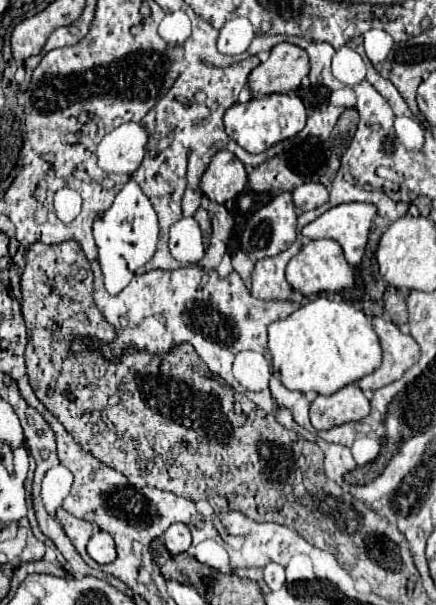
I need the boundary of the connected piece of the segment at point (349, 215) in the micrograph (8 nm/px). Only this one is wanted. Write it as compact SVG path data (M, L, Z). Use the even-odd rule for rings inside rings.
M362 202L340 204L324 212L314 222L306 224L302 228L302 236L310 240L318 238L336 240L344 250L346 262L350 266L358 266L368 242L374 216L376 216L376 206L372 204L362 204Z

